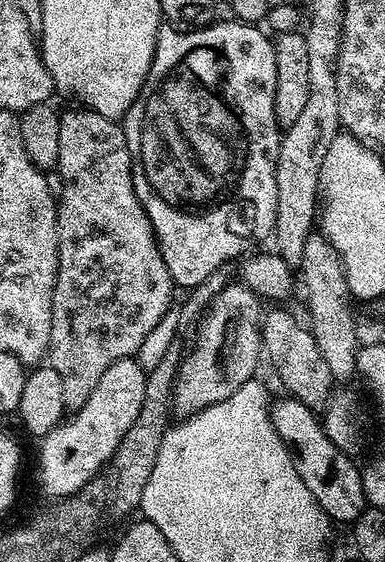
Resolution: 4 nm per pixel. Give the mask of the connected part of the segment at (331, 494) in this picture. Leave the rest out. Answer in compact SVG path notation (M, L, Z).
M284 397L272 403L269 419L273 421L275 432L279 432L279 440L283 440L295 464L295 472L299 472L299 480L307 484L307 492L315 496L315 500L330 520L337 524L353 523L365 511L367 505L361 479L362 467L358 464L356 466L346 451L331 444L322 419L314 411L308 410L295 397Z

